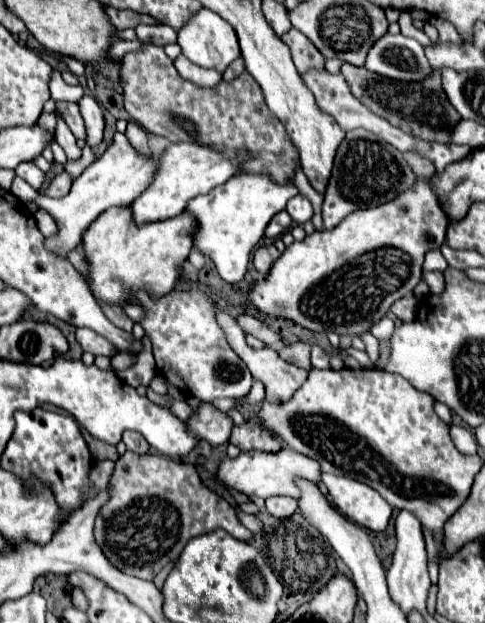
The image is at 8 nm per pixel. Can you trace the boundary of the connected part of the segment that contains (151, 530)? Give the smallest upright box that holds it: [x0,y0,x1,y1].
[94,451,252,581]

